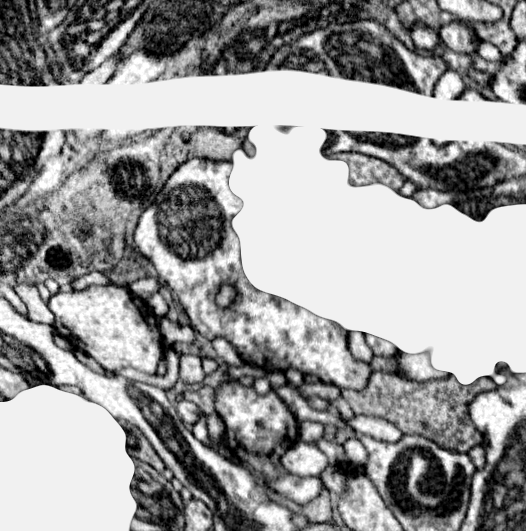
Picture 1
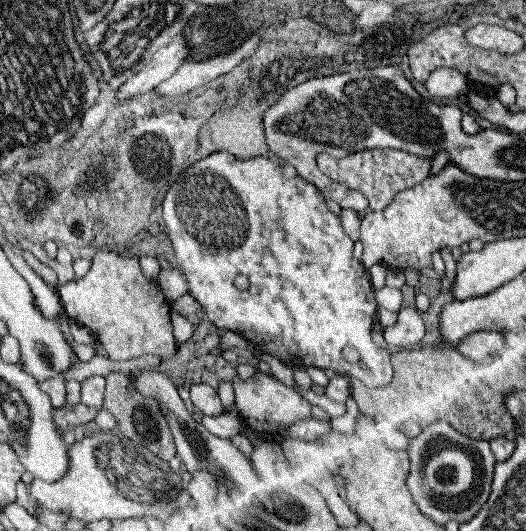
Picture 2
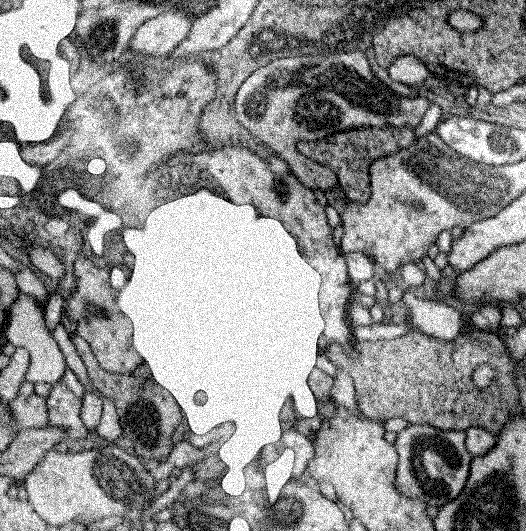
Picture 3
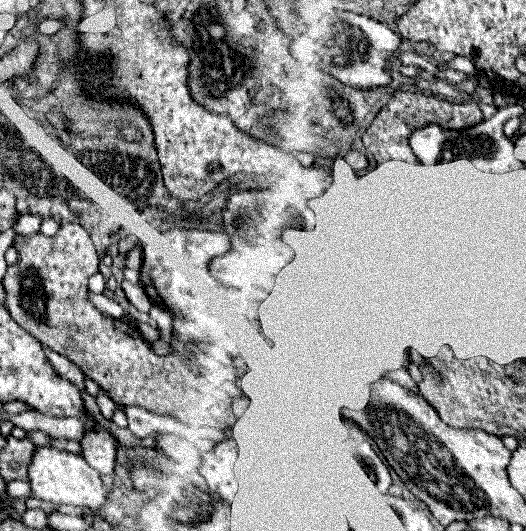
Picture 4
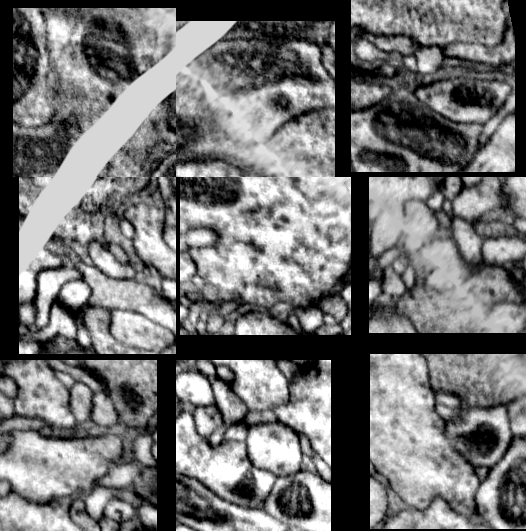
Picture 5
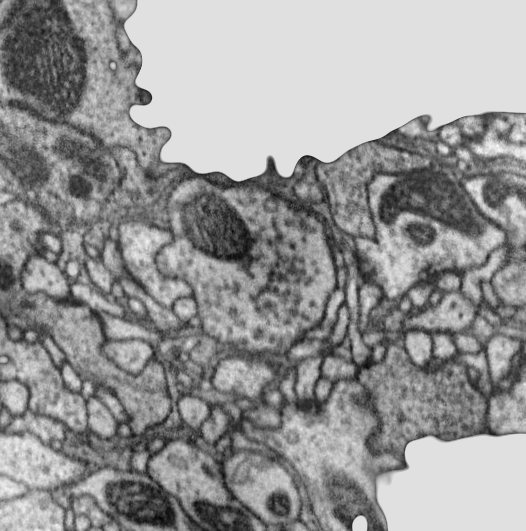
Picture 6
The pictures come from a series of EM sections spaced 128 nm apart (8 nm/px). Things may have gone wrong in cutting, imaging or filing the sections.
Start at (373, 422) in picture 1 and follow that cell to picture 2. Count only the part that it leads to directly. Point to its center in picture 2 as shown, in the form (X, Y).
(344, 424)

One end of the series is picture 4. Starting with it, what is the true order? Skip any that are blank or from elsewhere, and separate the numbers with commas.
4, 6, 5, 3, 2, 1

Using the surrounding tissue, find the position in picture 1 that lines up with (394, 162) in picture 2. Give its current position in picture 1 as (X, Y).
(374, 163)

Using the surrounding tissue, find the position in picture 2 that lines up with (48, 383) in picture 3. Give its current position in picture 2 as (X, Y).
(57, 373)

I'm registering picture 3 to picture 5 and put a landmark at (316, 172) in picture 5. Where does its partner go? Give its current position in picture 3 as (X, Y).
(342, 175)

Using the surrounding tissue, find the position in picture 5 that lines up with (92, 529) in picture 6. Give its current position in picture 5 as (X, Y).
(105, 519)

